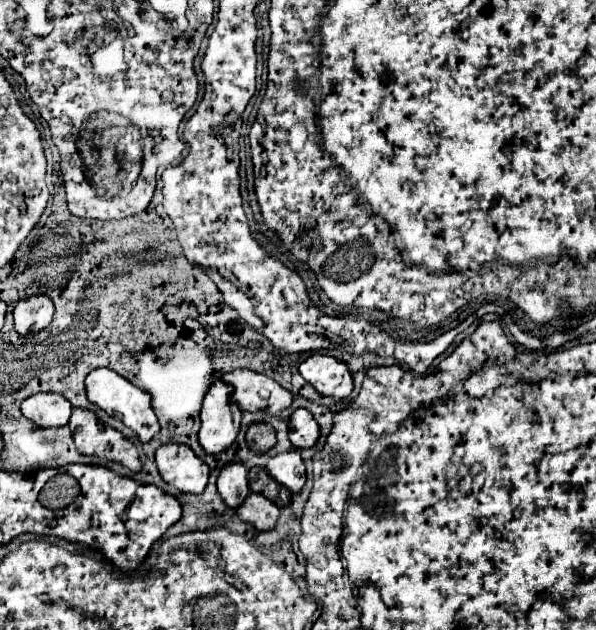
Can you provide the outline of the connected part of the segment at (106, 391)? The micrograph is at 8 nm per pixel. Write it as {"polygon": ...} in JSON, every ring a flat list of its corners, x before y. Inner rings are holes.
{"polygon":[[93,369,87,379,87,397,91,403,95,403,97,407,101,407,103,411,107,411,107,415,121,419,127,427,131,427,137,435,141,443,151,441,157,433,159,433,159,423,157,417,151,409,151,397,147,391,141,391,139,387,135,387,133,383,129,383,125,377,121,377,119,373,111,371,111,369]]}

